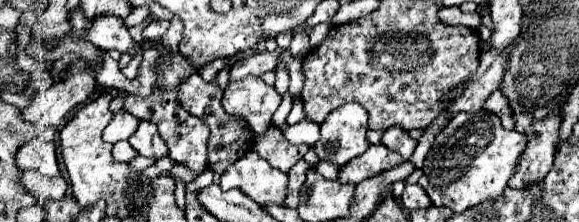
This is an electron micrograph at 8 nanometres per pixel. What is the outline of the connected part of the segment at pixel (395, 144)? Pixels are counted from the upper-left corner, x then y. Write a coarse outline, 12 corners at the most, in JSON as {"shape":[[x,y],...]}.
{"shape":[[393,126],[383,134],[383,144],[409,160],[417,140]]}

